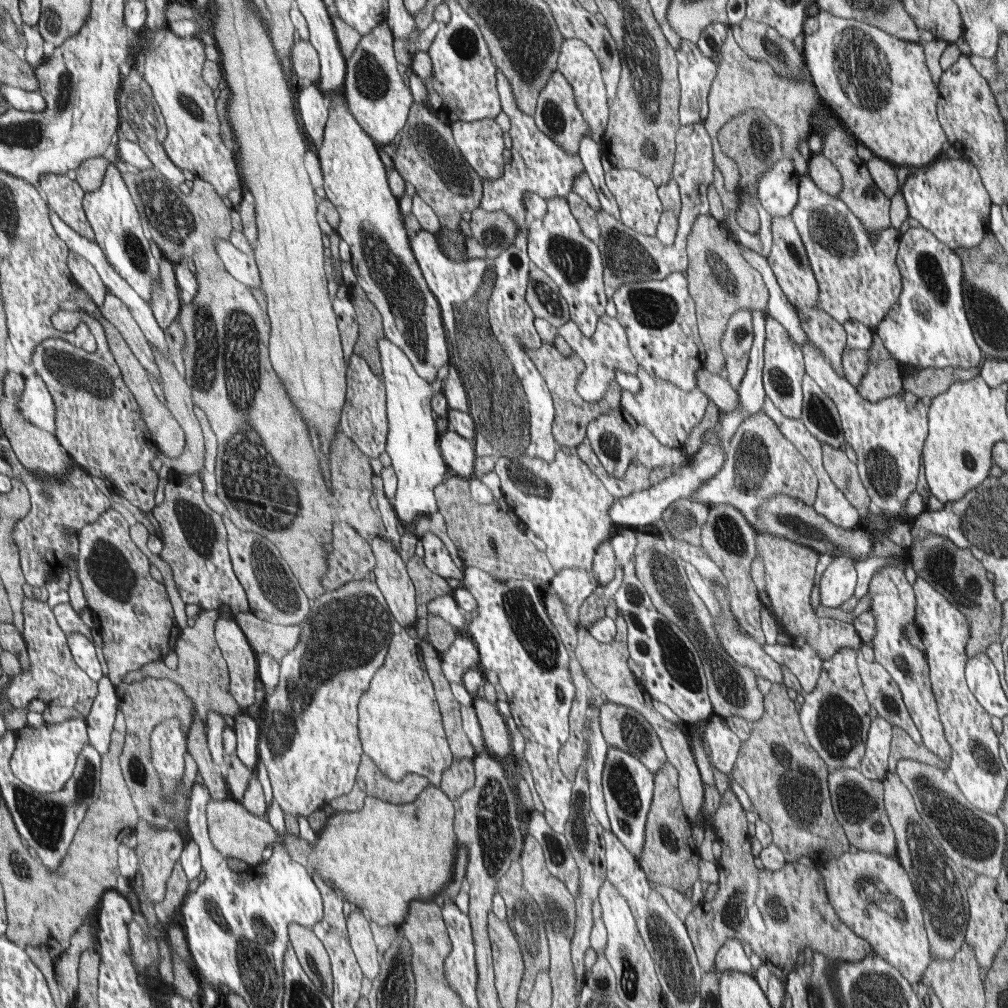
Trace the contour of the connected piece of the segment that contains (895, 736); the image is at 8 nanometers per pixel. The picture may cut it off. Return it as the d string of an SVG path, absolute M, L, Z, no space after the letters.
M892 725L889 756L889 772L895 772L897 767L896 764L898 764L899 760L914 759L936 766L936 768L940 768L940 770L944 770L945 773L949 774L949 766L946 765L938 755L930 752L923 745L916 744L909 734L900 728L900 726Z

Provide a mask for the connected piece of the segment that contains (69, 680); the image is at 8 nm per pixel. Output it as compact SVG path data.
M25 597L22 610L24 626L21 628L21 633L24 634L26 647L29 650L30 665L28 669L11 676L10 685L6 685L2 694L8 695L10 702L18 709L23 709L30 701L38 699L48 706L74 708L86 718L94 697L98 695L98 682L92 680L74 662L67 635L57 624L53 609L47 602Z

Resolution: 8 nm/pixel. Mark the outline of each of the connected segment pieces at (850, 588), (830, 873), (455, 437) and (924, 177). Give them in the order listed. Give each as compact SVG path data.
M846 554L833 556L821 576L820 604L830 608L840 607L854 594L857 585L855 561Z
M858 851L856 854L846 852L832 862L824 864L819 874L824 880L827 898L836 914L850 930L873 946L873 956L883 959L896 968L913 986L920 982L931 962L930 942L928 942L928 934L924 926L925 915L921 913L921 900L917 898L913 883L907 876L906 870L901 868L898 860L873 851Z
M446 431L441 438L442 454L450 470L454 470L457 477L472 476L474 467L474 444L470 440L454 431Z
M944 155L928 165L924 173L909 175L901 188L908 214L952 250L978 245L989 228L992 205L978 169L964 158L948 159Z

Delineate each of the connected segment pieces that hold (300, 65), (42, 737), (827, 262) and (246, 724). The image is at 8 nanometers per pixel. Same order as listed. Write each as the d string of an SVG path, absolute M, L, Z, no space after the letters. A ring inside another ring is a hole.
M299 40L292 52L294 74L302 83L316 83L321 77L321 58L309 40Z
M85 718L66 719L59 723L44 723L41 726L27 724L15 732L15 748L10 759L10 768L37 796L57 793L68 784L77 768L81 752L89 744L88 723Z
M807 173L800 175L800 181L798 181L798 203L794 205L794 212L790 213L790 217L796 228L798 228L798 233L802 236L802 242L804 242L804 248L806 248L806 254L808 254L808 260L810 260L814 278L816 282L818 282L818 306L820 306L820 309L825 310L826 313L830 314L830 316L840 324L852 320L861 322L864 326L874 328L884 316L886 316L886 313L890 311L890 307L896 305L896 301L898 301L898 297L900 297L900 291L902 291L902 274L900 274L900 270L896 264L898 245L900 245L900 230L894 228L894 226L890 226L886 228L886 230L878 230L876 233L868 232L868 230L864 228L864 224L858 220L858 216L848 210L846 202L840 200L837 196L832 196L826 191L820 190L820 188L812 182L812 178L810 178ZM874 234L876 234L875 242L870 242L870 235Z
M242 710L242 712L238 714L234 714L234 732L237 736L237 755L238 758L250 769L253 771L256 768L256 764L261 756L258 754L257 746L258 746L258 735L259 735L259 726L256 723L254 717L248 715L246 710Z

